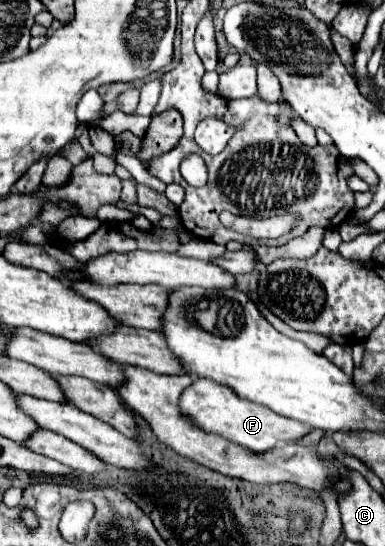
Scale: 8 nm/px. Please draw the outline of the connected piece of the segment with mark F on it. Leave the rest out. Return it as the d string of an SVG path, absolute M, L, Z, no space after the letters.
M194 379L194 383L182 391L180 411L200 431L206 431L210 435L220 435L236 445L250 447L252 451L268 451L272 447L300 439L310 431L300 421L282 417L264 405L256 405L252 401L240 399L230 387L224 387L210 379Z

